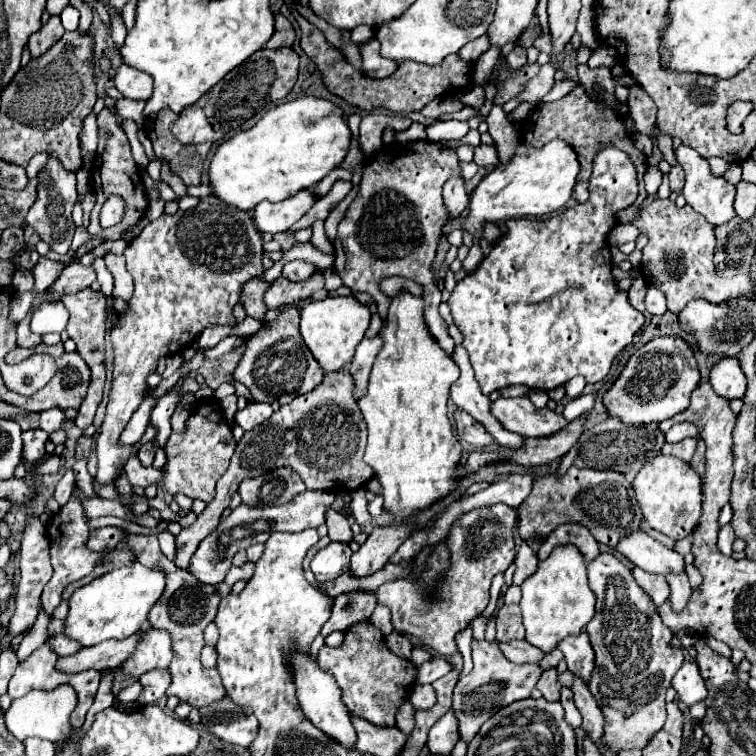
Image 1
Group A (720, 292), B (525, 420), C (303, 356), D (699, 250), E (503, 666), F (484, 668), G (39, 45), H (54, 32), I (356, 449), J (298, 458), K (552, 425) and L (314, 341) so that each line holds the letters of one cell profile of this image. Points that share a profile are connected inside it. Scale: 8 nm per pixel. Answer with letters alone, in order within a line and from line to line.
A D
B K
C
E F
G H
I J
L

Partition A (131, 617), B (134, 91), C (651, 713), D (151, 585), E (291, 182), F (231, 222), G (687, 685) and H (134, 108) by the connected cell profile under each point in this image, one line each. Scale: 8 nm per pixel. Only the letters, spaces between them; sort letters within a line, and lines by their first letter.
A D
B
C
E
F
G
H

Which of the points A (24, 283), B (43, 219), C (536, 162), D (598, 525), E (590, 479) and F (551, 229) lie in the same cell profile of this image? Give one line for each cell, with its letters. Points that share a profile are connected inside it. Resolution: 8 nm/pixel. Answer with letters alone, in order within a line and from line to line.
A
B
C
D E
F

